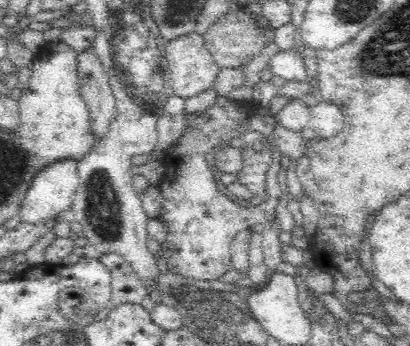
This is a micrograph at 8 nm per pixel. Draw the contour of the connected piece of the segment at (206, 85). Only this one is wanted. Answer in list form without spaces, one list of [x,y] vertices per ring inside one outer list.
[[[195,30],[168,41],[166,55],[173,93],[182,99],[212,88],[221,70]]]

